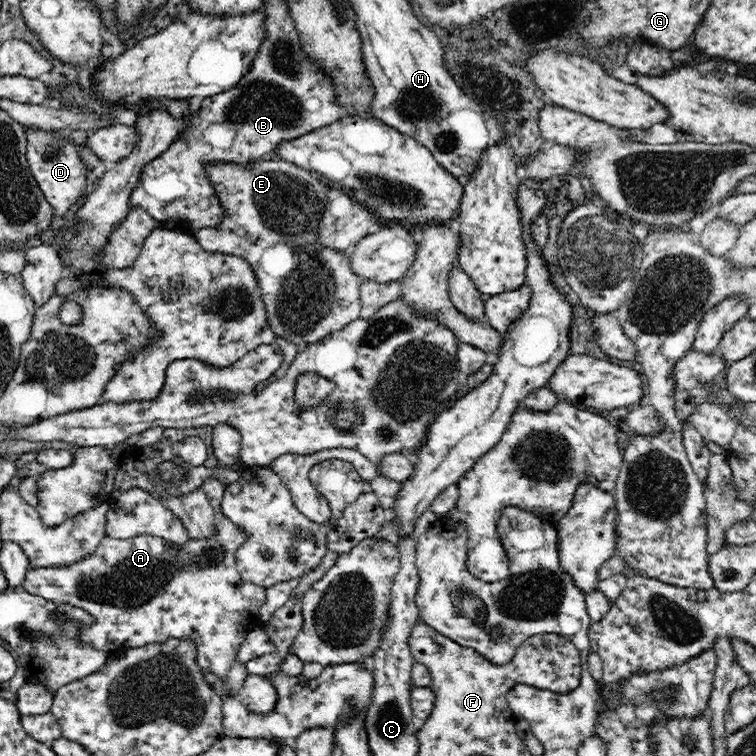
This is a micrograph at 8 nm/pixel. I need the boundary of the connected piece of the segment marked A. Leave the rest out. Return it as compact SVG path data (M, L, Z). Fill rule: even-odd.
M211 477L201 488L206 497L209 497L214 510L215 530L212 536L190 538L186 544L178 546L153 535L128 537L127 540L106 535L94 553L74 564L29 568L21 586L34 596L41 596L55 604L71 604L90 613L96 619L95 624L76 630L76 639L104 651L107 656L122 654L129 648L166 641L171 637L191 638L197 645L198 666L210 671L210 674L218 675L223 690L228 695L236 696L247 676L245 664L236 659L236 652L250 631L264 625L260 619L260 608L266 600L267 592L264 587L240 577L235 553L245 544L247 536L222 513L221 503L227 486Z

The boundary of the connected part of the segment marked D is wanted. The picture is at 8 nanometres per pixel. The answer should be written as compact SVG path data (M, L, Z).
M40 128L36 132L28 132L28 164L38 186L46 200L54 209L55 216L62 216L78 202L86 188L86 166L82 164L78 152L74 150L72 140L56 138L52 132Z

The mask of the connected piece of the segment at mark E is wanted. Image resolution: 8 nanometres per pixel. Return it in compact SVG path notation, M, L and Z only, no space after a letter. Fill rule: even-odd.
M280 158L264 159L248 166L218 162L208 167L208 175L225 215L217 227L201 228L193 236L208 252L233 254L251 264L266 307L268 325L275 336L304 348L362 318L359 297L362 280L352 271L348 256L324 248L318 241L318 224L327 206L329 186L319 175ZM276 244L294 248L294 266L280 262L278 270L278 262L272 256L268 254L264 258L264 250Z

